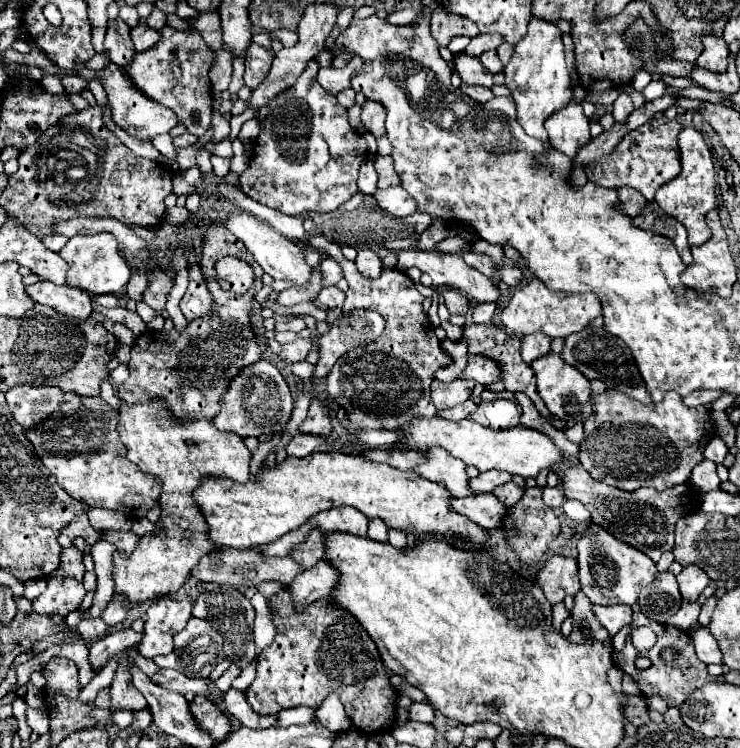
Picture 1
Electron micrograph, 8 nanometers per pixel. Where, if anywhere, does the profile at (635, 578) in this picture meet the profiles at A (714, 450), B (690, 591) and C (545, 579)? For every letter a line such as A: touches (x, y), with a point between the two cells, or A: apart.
A: apart
B: apart
C: touches (577, 572)

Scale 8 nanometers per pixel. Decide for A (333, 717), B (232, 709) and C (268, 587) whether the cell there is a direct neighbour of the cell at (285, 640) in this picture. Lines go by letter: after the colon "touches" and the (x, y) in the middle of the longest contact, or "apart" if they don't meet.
A: touches (341, 704)
B: touches (253, 708)
C: touches (276, 594)

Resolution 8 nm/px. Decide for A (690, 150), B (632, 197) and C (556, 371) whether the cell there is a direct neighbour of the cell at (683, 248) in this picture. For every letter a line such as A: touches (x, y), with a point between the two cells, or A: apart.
A: touches (674, 219)
B: touches (641, 211)
C: apart

